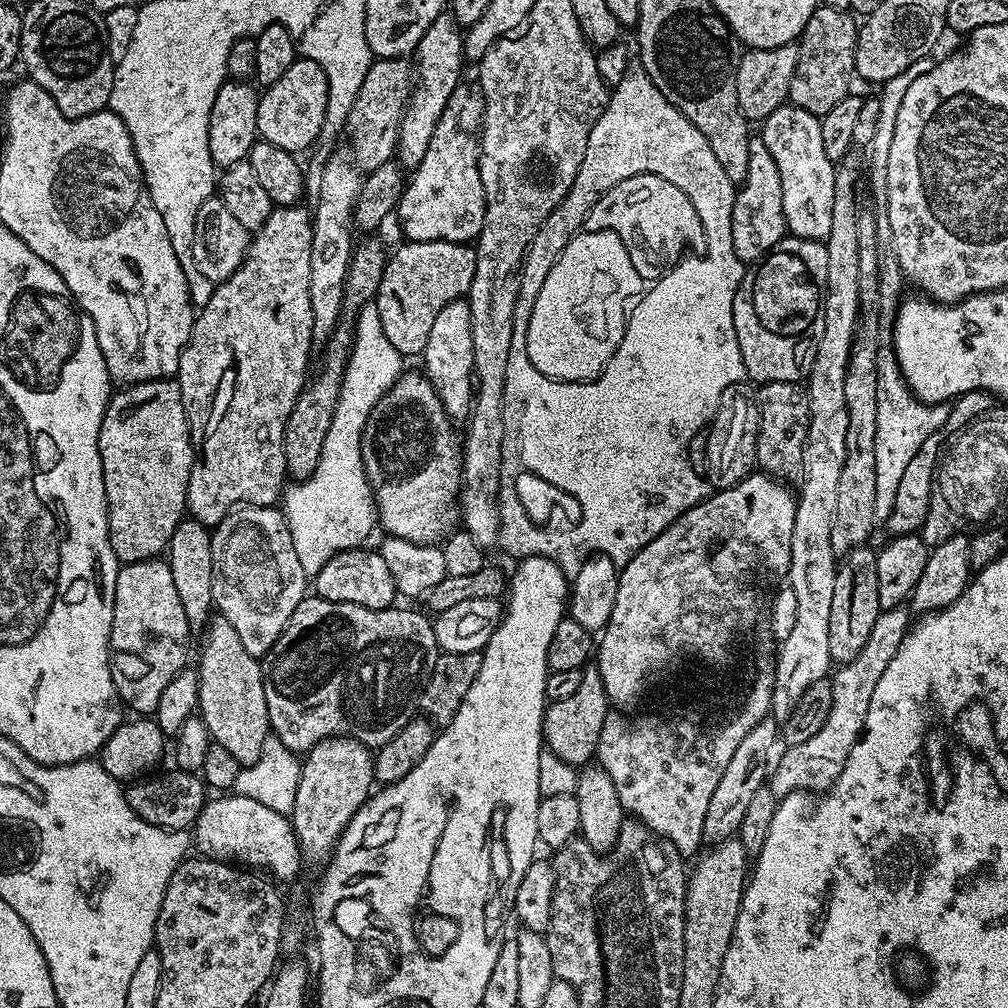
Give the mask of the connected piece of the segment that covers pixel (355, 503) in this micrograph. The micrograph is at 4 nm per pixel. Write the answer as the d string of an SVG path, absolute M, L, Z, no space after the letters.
M369 302L360 308L353 325L351 356L344 371L334 422L322 446L322 458L314 466L314 474L305 480L287 485L282 496L282 511L294 538L298 562L302 562L305 577L314 578L334 554L359 548L378 524L376 499L366 478L362 460L362 436L374 406L403 373L404 357L390 343L382 327L378 308Z

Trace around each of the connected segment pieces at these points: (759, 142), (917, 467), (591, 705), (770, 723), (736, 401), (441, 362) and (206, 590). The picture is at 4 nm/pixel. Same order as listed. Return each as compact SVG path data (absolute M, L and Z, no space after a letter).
M758 134L748 137L750 155L746 169L746 178L738 185L736 201L734 202L734 218L732 219L732 233L734 234L734 254L745 262L755 262L766 255L777 242L784 239L788 223L782 210L782 178L778 175L778 165L770 150L766 150L766 142Z
M970 391L962 392L956 397L949 410L949 418L943 423L940 430L930 435L918 450L918 454L907 463L903 477L899 479L898 494L895 495L893 509L886 519L889 533L892 536L910 536L919 533L926 518L926 510L930 506L930 494L932 493L932 479L936 477L936 465L940 454L944 450L944 444L949 436L958 434L974 418L983 416L985 412L991 412L994 408L994 397L991 392Z
M595 666L585 667L582 686L578 686L578 690L570 694L570 698L553 700L545 707L543 743L548 750L568 764L587 765L596 755L602 726L606 722L609 711L610 701L602 686L602 674Z
M767 718L758 722L758 726L754 726L754 730L746 734L746 738L742 738L738 750L734 750L734 755L730 757L726 771L723 772L718 787L714 789L714 794L710 798L710 807L706 810L704 839L709 845L719 844L721 840L730 840L737 835L745 811L749 808L749 801L753 799L758 788L766 784L770 761L773 759L772 747L775 746L776 740L778 744L777 721Z
M744 382L722 390L716 416L707 429L706 470L703 475L713 489L729 488L751 476L757 467L756 439L758 438L758 406L756 397Z
M467 299L450 302L434 318L434 326L430 329L430 338L426 338L426 346L422 353L423 371L432 381L434 390L447 410L449 417L456 422L464 422L472 406L474 395L474 334L470 324L470 306Z
M191 518L181 520L168 543L166 563L170 566L170 574L174 574L174 586L178 590L178 599L182 601L182 610L186 610L189 626L192 627L193 633L203 633L214 615L214 550L209 525Z

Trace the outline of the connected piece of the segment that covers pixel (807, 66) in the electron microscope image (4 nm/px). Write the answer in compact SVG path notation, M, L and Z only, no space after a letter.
M818 6L814 14L810 14L810 22L806 22L804 32L799 38L800 53L798 66L794 69L794 78L790 78L788 100L802 110L810 110L810 114L822 117L826 110L833 108L842 98L850 95L848 88L854 81L856 70L856 38L858 20L851 11L830 10Z

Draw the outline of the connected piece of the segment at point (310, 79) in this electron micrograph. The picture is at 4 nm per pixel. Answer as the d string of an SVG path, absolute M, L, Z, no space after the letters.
M297 58L290 66L290 70L286 70L286 74L282 74L282 78L278 78L278 82L267 85L260 92L260 105L258 106L259 139L270 142L287 152L300 154L303 148L311 149L315 145L318 134L324 125L327 109L328 79L322 70L322 66L318 66L318 62L313 60Z

